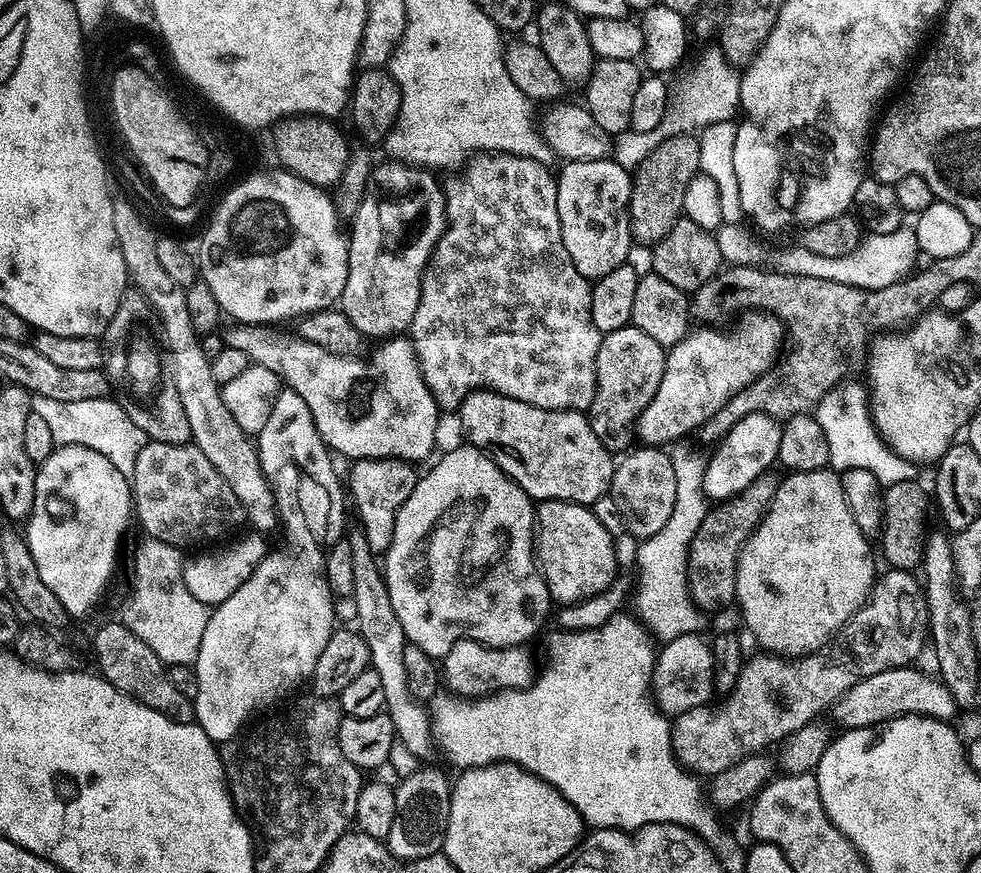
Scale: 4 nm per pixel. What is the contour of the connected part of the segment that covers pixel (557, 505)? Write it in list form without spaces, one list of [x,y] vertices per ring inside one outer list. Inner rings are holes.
[[[546,500],[538,508],[538,560],[542,565],[542,575],[548,584],[548,592],[557,605],[580,604],[607,591],[616,580],[617,541],[598,522],[591,507],[586,504],[572,504],[569,500]]]

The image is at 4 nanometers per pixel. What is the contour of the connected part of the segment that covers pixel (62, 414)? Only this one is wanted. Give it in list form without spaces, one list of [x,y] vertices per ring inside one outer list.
[[[33,395],[30,400],[31,411],[46,421],[50,434],[54,434],[57,445],[82,444],[98,450],[122,475],[135,477],[138,454],[150,443],[150,437],[131,420],[129,409],[123,404],[115,404],[112,398],[84,401],[58,402],[57,399]]]

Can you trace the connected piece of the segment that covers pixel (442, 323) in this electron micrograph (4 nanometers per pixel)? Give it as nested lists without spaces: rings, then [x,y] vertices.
[[[489,152],[487,154],[473,155],[473,160],[469,162],[468,169],[464,172],[460,184],[456,184],[446,192],[446,227],[440,233],[440,237],[430,249],[430,255],[427,257],[423,267],[423,275],[420,277],[420,301],[418,310],[412,319],[410,329],[410,343],[413,350],[416,351],[416,360],[420,364],[420,372],[424,375],[424,381],[428,389],[432,391],[432,397],[436,399],[437,405],[441,409],[452,408],[459,409],[459,406],[472,392],[477,390],[487,390],[490,392],[500,392],[510,398],[518,398],[518,402],[526,402],[530,406],[538,406],[542,410],[554,410],[555,412],[584,412],[591,409],[594,398],[596,397],[596,359],[598,358],[598,346],[600,345],[601,333],[598,326],[595,325],[595,318],[592,312],[592,284],[582,274],[578,272],[578,266],[570,260],[570,254],[566,252],[566,246],[562,240],[562,226],[558,222],[558,190],[556,189],[556,176],[554,172],[548,169],[547,163],[532,160],[529,156],[513,156],[509,152]]]

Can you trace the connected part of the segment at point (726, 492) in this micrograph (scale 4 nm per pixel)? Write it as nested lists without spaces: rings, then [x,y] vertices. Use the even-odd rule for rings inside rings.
[[[751,412],[744,416],[722,438],[720,449],[713,456],[712,461],[707,461],[704,471],[703,490],[707,497],[714,502],[728,500],[736,496],[754,478],[769,471],[777,463],[782,442],[782,424],[777,417],[768,416],[764,412]]]

